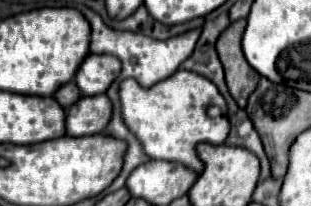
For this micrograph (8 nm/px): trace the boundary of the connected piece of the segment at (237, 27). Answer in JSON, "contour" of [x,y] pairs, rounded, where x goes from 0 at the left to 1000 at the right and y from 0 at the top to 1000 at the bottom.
{"contour":[[[788,87],[743,107],[736,136],[698,194],[698,252],[723,330],[723,388],[768,524],[788,524],[801,456],[826,427],[839,379],[839,369],[820,379],[820,340],[801,320],[775,243],[775,184],[781,184],[788,126],[794,126]]]}

